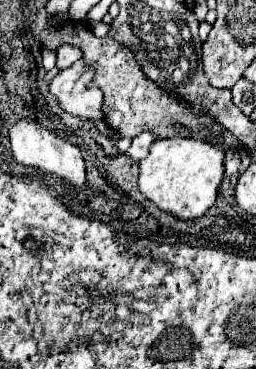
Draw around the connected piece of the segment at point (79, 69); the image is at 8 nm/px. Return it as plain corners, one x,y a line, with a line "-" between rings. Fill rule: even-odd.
77,61
67,69
61,69
51,79
51,93
59,99
61,107
81,119
103,119
103,91
93,81
95,69

